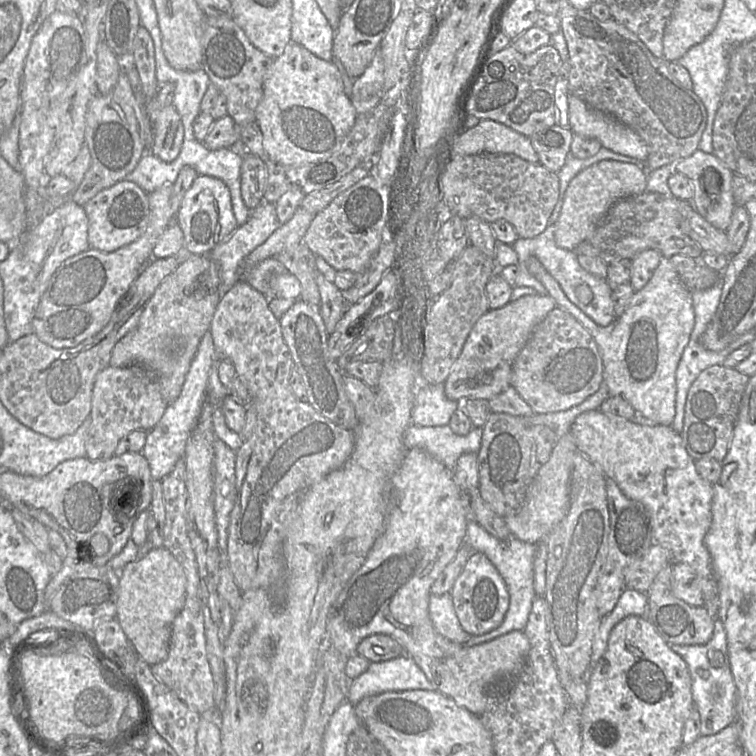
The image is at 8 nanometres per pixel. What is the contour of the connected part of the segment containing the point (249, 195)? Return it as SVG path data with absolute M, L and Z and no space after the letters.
M243 154L241 165L241 197L246 207L252 211L262 201L266 186L267 166L257 155Z

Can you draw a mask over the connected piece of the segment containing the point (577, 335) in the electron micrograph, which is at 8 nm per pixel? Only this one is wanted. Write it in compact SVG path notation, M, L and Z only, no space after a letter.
M555 307L536 326L516 357L510 385L534 414L568 410L592 396L604 380L599 347L590 332L566 310Z

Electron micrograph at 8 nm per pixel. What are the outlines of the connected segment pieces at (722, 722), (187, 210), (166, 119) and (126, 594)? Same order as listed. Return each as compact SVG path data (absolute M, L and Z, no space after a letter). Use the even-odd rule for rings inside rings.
M716 617L714 620L713 636L705 645L669 645L671 650L678 654L686 662L691 676L691 691L695 707L700 715L700 734L701 736L715 735L736 719L736 687L733 680L728 648L726 631L721 620ZM719 651L723 654L724 662L720 667L710 664L709 652Z
M207 175L196 176L181 202L175 220L185 238L184 249L191 255L208 255L230 237L238 226L228 187L222 180Z
M173 105L163 108L153 123L154 141L152 154L164 162L177 158L184 140L184 126L180 115Z
M164 547L153 548L144 557L126 564L119 571L116 620L132 643L136 653L149 665L164 661L169 652L172 624L183 609L186 598L186 576L172 553Z

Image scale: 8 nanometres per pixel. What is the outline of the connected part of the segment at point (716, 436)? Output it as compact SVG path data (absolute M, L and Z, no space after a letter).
M723 364L702 371L689 388L683 431L684 447L694 460L715 459L722 462L728 453L742 397L749 377Z

